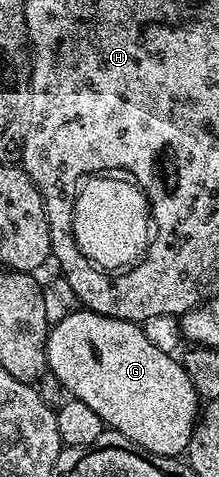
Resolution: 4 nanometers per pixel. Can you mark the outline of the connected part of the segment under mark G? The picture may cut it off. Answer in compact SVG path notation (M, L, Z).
M79 308L69 311L62 320L49 327L46 336L46 364L49 373L54 374L56 380L62 385L63 391L65 391L69 397L79 398L84 404L88 404L88 408L92 408L92 412L96 412L96 416L100 416L100 420L109 427L109 429L115 430L118 434L128 436L128 440L140 444L140 448L144 448L153 454L159 454L165 458L182 456L189 451L190 437L194 431L194 423L197 422L200 417L200 399L196 388L192 388L192 380L188 380L188 372L182 367L181 361L179 361L177 357L173 358L168 351L161 350L142 330L145 329L143 329L139 323L109 318L103 314L97 314L94 310Z

